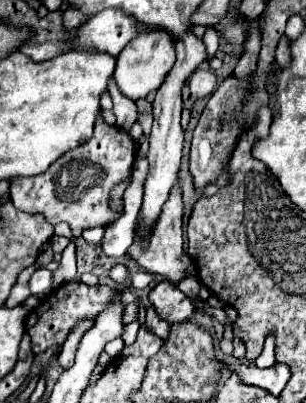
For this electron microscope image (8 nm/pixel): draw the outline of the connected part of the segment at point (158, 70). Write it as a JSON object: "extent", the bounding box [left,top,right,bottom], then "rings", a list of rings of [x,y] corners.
{"extent":[114,31,176,101],"rings":[[[148,31],[134,37],[122,53],[116,57],[116,69],[114,69],[114,81],[120,89],[120,93],[132,101],[146,99],[150,93],[154,93],[162,83],[166,73],[172,69],[176,61],[176,49],[174,41],[164,31]]]}

